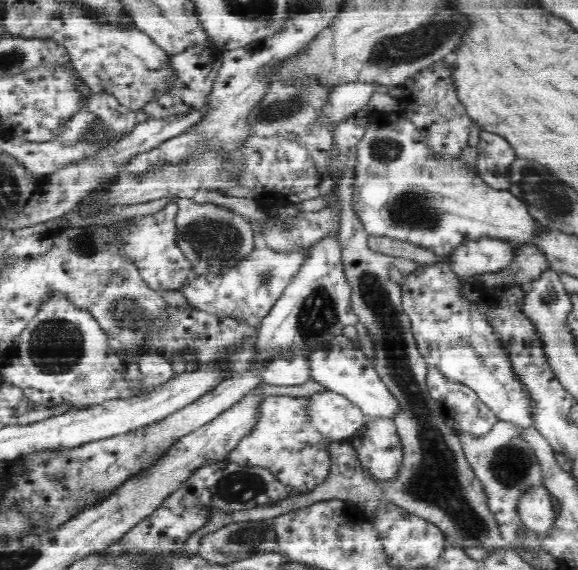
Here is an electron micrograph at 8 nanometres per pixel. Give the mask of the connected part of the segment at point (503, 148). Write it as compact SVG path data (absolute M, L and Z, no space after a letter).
M481 132L477 171L497 190L510 190L514 186L513 165L518 156L510 142L500 134Z

